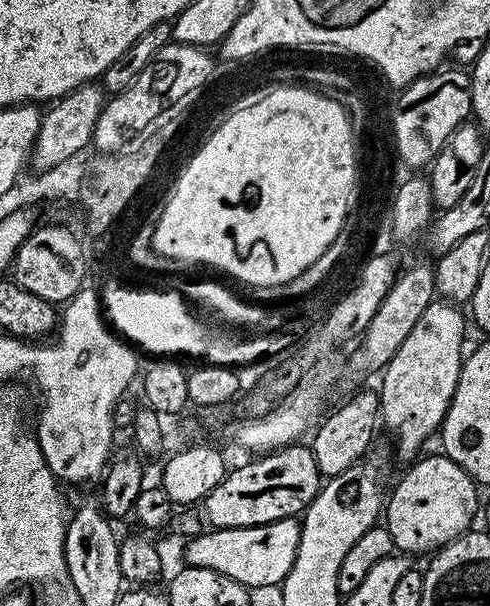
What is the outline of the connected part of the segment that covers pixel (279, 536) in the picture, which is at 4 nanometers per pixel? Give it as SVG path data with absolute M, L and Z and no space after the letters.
M297 518L281 519L264 525L252 525L251 527L216 527L203 530L201 533L185 540L186 548L182 555L185 566L199 567L200 569L212 569L224 577L232 577L240 585L247 589L262 585L279 585L292 569L292 561L296 561L296 549L300 545L301 522Z

